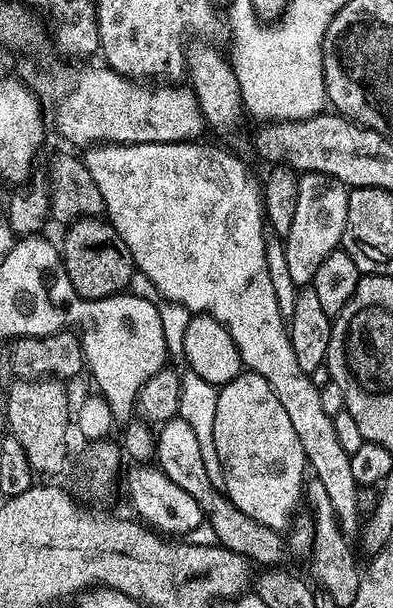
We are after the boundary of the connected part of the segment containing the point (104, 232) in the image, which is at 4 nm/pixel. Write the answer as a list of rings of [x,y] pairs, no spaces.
[[[102,218],[76,220],[63,232],[66,233],[62,236],[62,244],[60,243],[62,269],[64,269],[72,282],[76,294],[82,297],[83,300],[99,300],[100,298],[119,295],[119,293],[125,289],[122,287],[129,282],[130,275],[135,275],[136,269],[134,267],[134,262],[131,260],[129,252],[126,251],[118,233]]]

